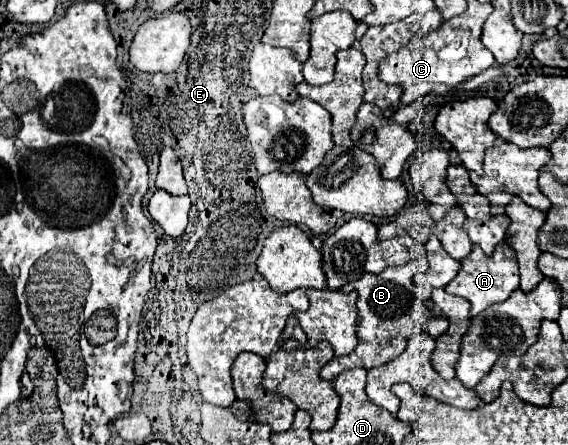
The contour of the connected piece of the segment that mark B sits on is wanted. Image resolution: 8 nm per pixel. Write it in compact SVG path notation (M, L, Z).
M411 259L407 265L399 267L385 267L381 273L365 273L361 279L357 279L355 291L359 293L357 309L359 309L359 329L357 335L361 341L373 341L373 339L391 339L395 335L401 335L409 339L415 333L427 331L431 337L439 337L447 329L447 317L445 315L433 315L429 319L429 313L423 313L423 305L415 295L415 283L413 275L427 269L427 259Z

